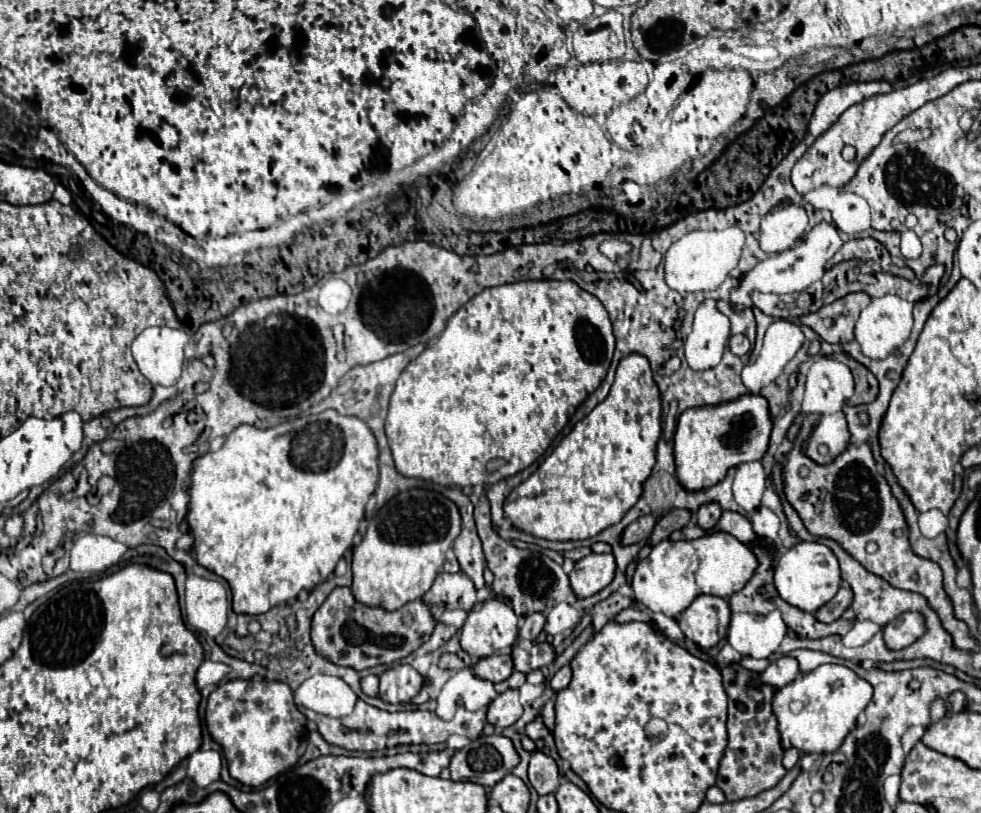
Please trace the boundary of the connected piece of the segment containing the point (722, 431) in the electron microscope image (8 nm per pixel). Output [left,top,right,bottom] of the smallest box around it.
[674,395,772,491]

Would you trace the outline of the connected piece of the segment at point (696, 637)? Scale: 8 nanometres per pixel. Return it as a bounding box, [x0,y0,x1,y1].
[676,595,730,649]

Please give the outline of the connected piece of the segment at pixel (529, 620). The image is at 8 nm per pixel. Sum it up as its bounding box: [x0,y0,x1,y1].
[518,613,544,641]

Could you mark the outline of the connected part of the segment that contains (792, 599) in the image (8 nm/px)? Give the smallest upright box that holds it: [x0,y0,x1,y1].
[774,543,840,613]

